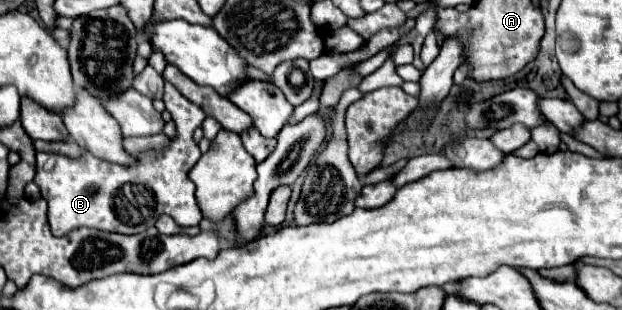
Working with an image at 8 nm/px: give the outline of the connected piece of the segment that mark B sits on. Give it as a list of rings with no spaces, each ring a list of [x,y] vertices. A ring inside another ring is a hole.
[[[165,83],[163,101],[165,101],[165,109],[171,113],[177,133],[175,133],[175,137],[171,137],[169,145],[163,147],[161,151],[135,153],[133,157],[137,159],[137,163],[133,163],[133,165],[123,167],[123,165],[107,163],[103,159],[93,157],[89,151],[85,151],[79,159],[71,159],[71,157],[59,155],[59,153],[37,153],[35,183],[39,185],[43,199],[49,203],[47,219],[49,219],[49,227],[51,227],[53,235],[63,237],[65,233],[69,233],[71,229],[77,229],[77,227],[93,227],[93,229],[101,229],[101,231],[135,235],[135,233],[141,233],[141,231],[153,227],[155,221],[163,213],[171,215],[181,227],[199,225],[199,221],[203,219],[203,213],[195,201],[195,185],[189,179],[189,171],[195,167],[195,163],[201,157],[201,151],[199,151],[197,143],[193,141],[193,131],[195,131],[195,127],[199,127],[203,123],[203,119],[207,115],[195,103],[187,101],[171,83]]]

